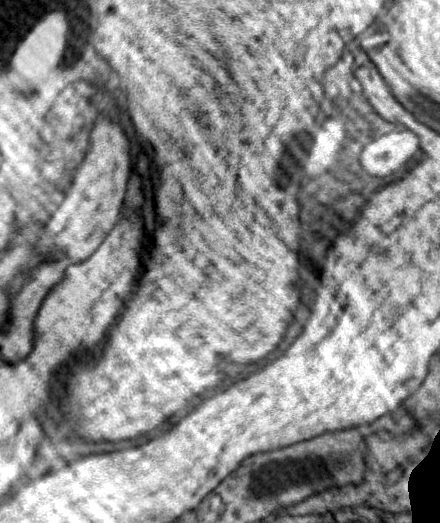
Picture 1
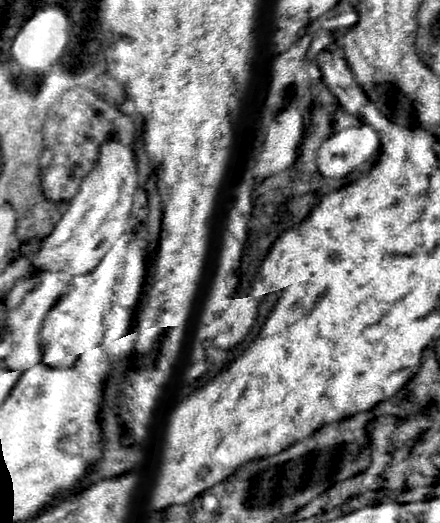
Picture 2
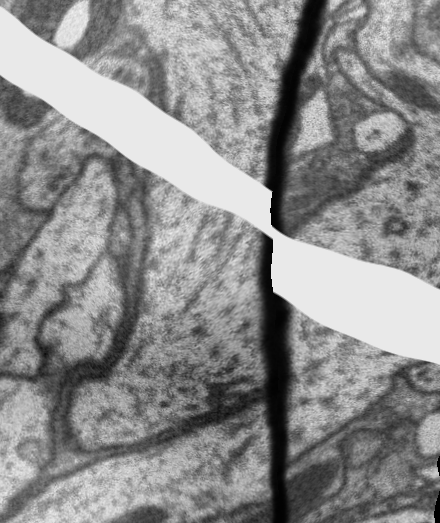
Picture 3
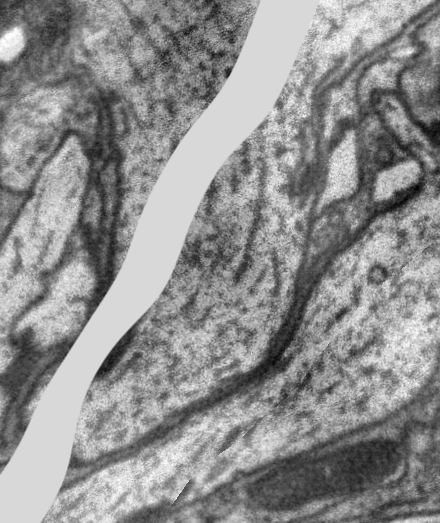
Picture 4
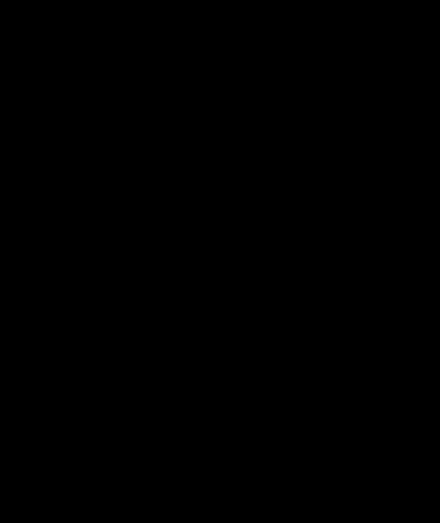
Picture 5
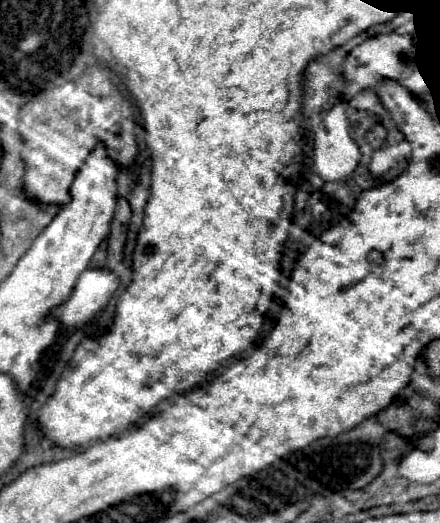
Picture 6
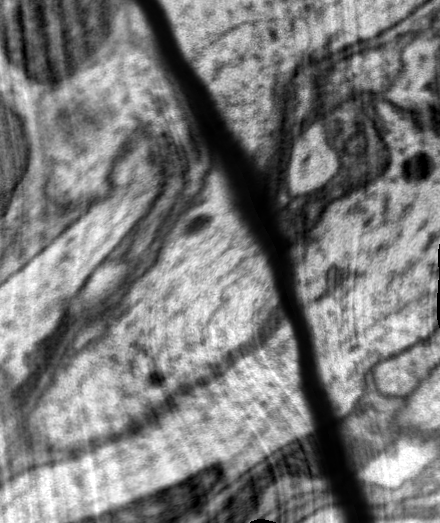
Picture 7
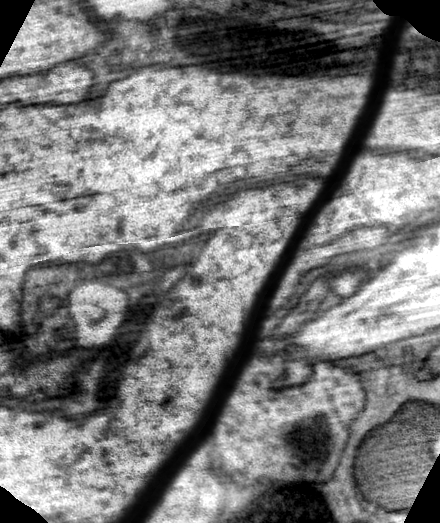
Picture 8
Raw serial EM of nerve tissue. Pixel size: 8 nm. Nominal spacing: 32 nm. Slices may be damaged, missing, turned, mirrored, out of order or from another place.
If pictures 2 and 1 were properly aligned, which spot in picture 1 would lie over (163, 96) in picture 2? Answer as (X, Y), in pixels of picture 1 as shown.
(141, 57)

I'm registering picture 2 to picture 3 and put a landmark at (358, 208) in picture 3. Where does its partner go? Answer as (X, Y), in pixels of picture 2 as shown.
(304, 237)

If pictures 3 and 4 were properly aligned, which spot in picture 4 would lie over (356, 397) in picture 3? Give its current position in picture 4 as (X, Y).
(410, 372)

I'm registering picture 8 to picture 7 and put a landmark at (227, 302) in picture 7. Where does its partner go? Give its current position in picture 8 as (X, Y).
(276, 226)

